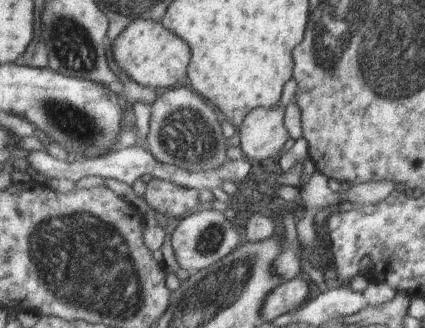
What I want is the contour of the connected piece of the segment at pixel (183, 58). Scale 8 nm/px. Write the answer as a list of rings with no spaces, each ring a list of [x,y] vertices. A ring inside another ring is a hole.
[[[138,18],[120,32],[114,42],[112,56],[115,68],[120,68],[138,84],[161,92],[176,86],[176,82],[182,82],[186,68],[191,64],[191,46],[182,37],[164,28],[161,21]]]

